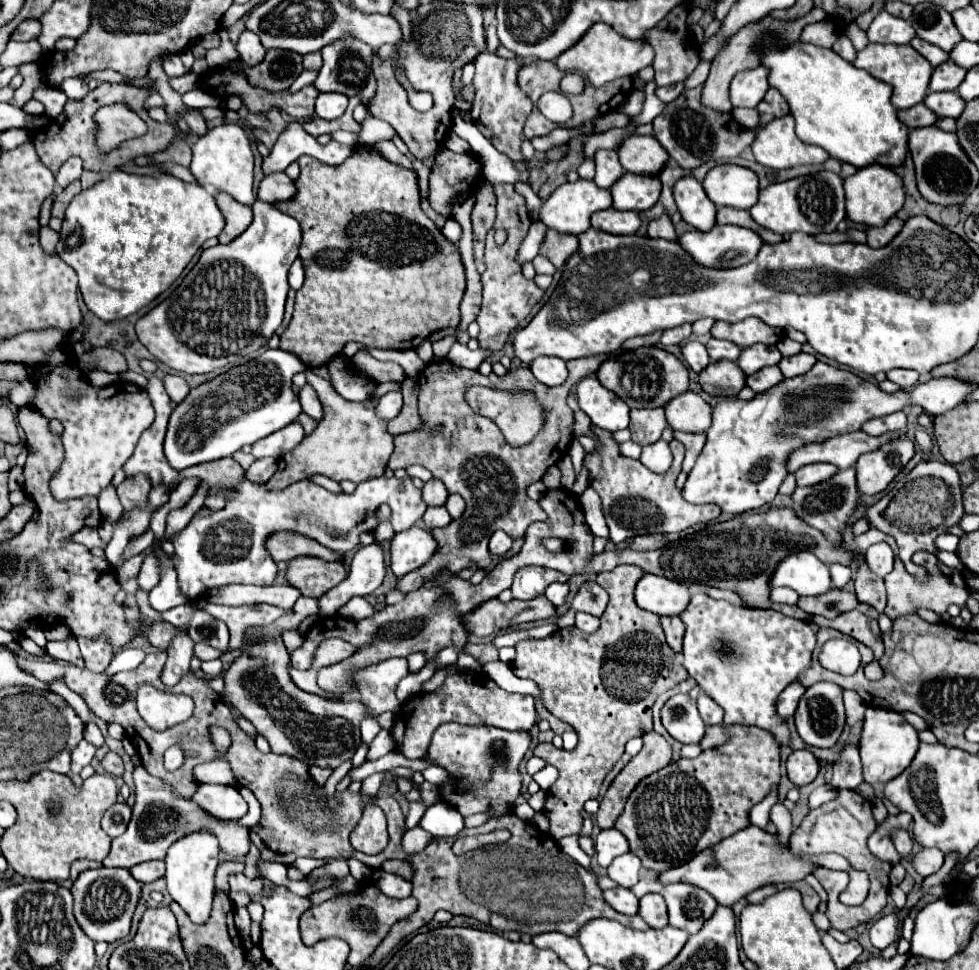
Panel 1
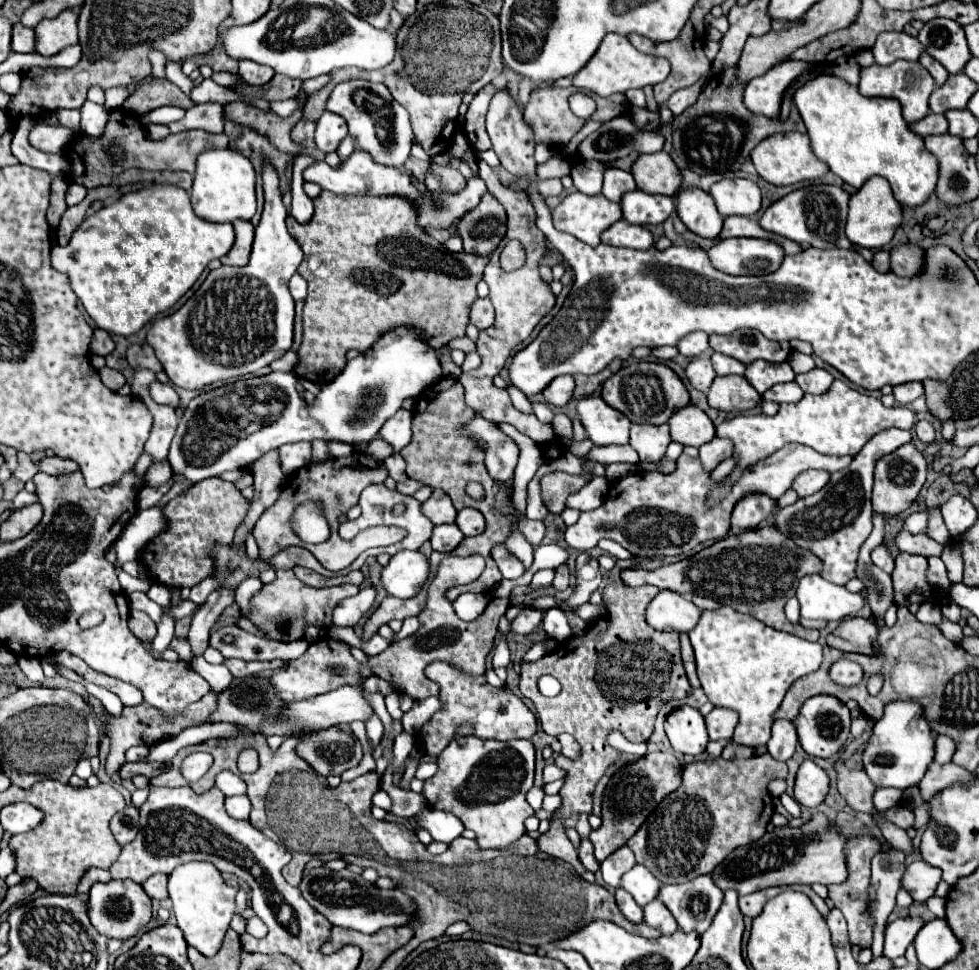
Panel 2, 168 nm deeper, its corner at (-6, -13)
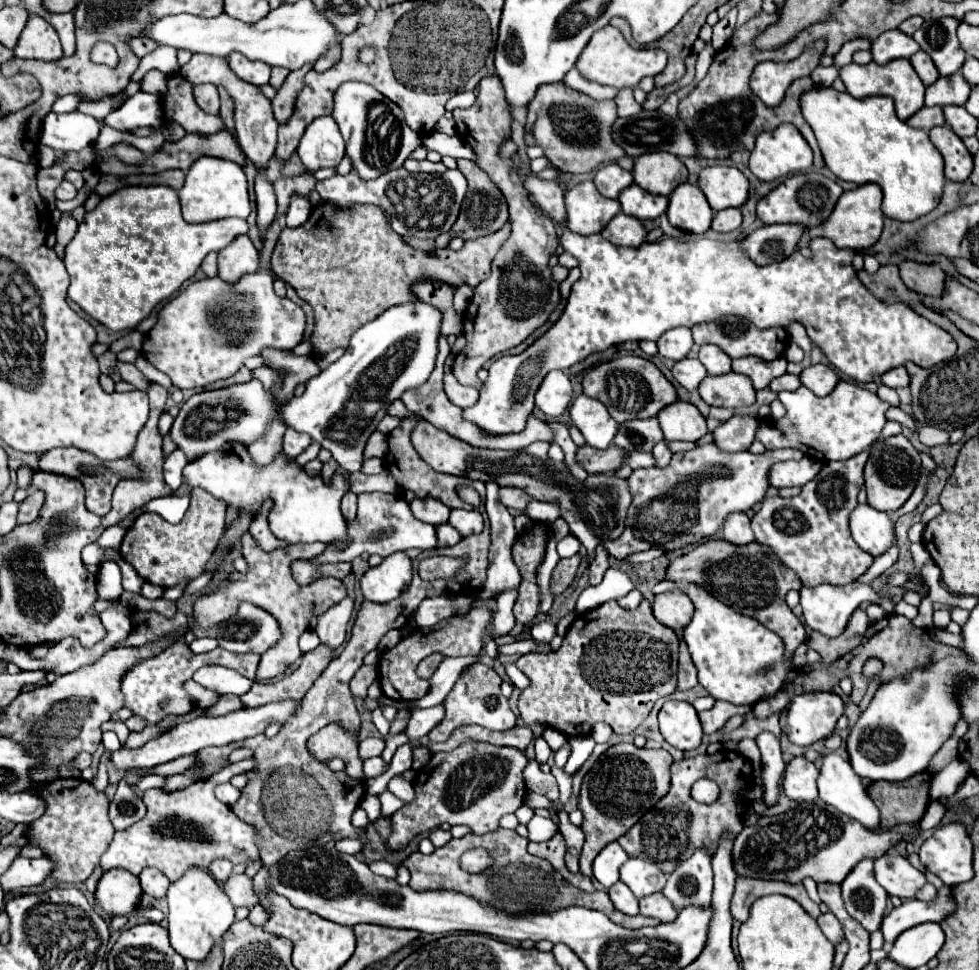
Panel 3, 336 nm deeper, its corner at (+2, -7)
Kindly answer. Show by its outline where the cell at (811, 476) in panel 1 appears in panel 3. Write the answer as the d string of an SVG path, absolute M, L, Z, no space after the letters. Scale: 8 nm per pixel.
M804 456L799 461L780 462L774 465L768 473L768 483L776 489L780 487L794 487L794 485L806 485L810 479L814 479L820 471L822 463L810 457Z

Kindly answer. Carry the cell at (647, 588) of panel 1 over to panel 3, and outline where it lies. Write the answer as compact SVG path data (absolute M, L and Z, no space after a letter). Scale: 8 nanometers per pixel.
M674 589L656 595L652 603L652 611L662 625L678 631L684 629L692 619L692 601L686 597L686 593Z

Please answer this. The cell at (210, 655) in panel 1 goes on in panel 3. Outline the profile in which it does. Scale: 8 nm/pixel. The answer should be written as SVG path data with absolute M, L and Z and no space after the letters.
M200 637L200 639L194 639L194 641L190 643L190 649L192 649L194 653L208 653L208 651L212 651L212 649L216 649L216 647L218 647L218 643L216 643L214 637Z

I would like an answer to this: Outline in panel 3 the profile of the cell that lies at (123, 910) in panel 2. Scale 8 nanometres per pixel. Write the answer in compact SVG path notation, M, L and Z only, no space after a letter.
M126 869L106 871L96 889L98 905L116 915L130 915L142 897L140 881Z

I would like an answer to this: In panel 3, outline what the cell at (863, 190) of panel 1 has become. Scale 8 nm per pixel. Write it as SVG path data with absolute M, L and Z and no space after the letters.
M862 185L852 191L844 191L842 197L838 199L838 205L834 207L834 213L822 225L809 229L808 233L812 239L816 237L830 239L836 247L842 249L866 251L878 241L882 233L884 217L880 205L882 205L882 189L878 189L878 185Z

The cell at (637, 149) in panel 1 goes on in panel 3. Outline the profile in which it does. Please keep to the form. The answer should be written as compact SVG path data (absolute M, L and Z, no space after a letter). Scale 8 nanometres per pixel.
M646 153L634 159L634 183L648 193L668 195L688 179L686 165L670 153Z

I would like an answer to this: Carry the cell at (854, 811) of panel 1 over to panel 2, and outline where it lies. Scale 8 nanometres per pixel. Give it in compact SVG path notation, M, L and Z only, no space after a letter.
M850 835L844 845L844 859L848 867L848 879L840 885L828 887L828 897L834 901L834 907L842 911L848 923L848 937L852 945L870 947L874 935L874 919L870 919L870 903L868 903L868 887L870 887L870 859L882 849L882 843L870 835Z

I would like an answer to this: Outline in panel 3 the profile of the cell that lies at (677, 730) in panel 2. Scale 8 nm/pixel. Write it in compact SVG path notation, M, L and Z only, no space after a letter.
M666 701L658 713L662 737L676 749L696 749L702 741L702 727L696 709L684 701Z

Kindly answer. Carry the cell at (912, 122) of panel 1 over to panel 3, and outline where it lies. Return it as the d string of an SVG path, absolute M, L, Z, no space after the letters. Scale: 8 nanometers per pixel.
M922 107L918 113L914 113L908 121L910 127L918 127L924 131L930 131L936 125L944 125L944 113L942 107Z

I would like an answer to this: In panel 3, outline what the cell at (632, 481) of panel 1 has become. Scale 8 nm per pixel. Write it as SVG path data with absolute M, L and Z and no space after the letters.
M702 445L688 453L674 453L670 463L666 467L652 467L652 469L636 469L630 477L630 491L634 493L634 501L630 505L630 513L626 517L626 529L622 537L616 541L606 541L604 547L614 559L626 559L632 553L648 551L652 547L660 549L680 549L686 545L692 545L704 537L712 537L724 519L730 513L748 511L754 503L762 501L768 489L766 471L770 471L770 465L778 461L790 461L790 459L802 459L804 455L798 449L778 449L778 451L766 451L762 455L754 455L750 451L740 453L726 453L718 449L718 445Z

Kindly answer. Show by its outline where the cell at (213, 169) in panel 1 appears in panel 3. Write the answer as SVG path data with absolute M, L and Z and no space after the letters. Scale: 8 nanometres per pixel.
M200 157L188 171L184 187L178 191L182 217L186 223L208 223L224 217L240 217L246 219L250 215L250 199L244 169L238 163L216 159L216 157Z

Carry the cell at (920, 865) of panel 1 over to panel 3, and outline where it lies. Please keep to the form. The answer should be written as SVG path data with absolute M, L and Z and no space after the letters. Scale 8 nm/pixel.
M886 853L878 857L874 861L874 875L888 895L896 895L900 899L912 899L916 891L926 883L926 877L902 855Z

